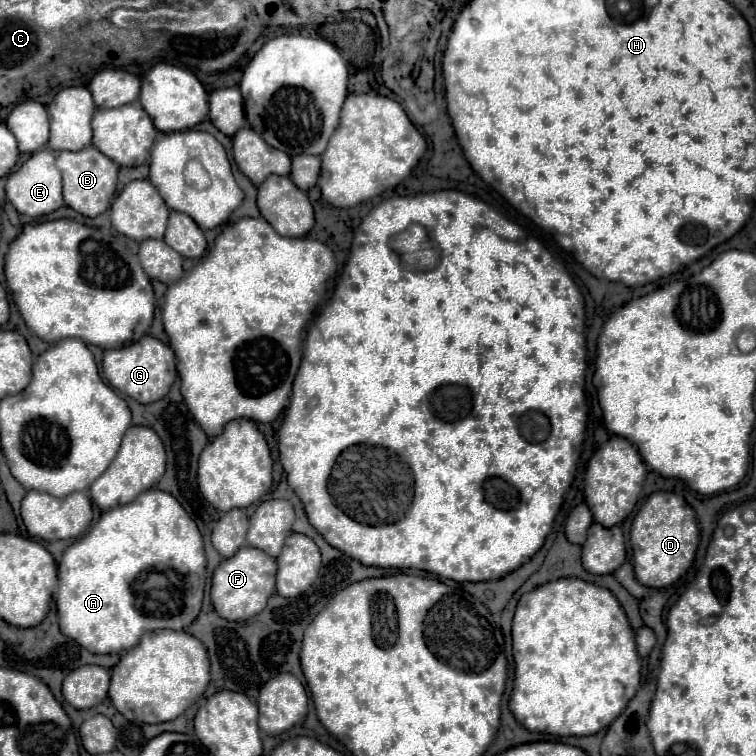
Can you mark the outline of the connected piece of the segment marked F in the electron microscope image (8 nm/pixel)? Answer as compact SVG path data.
M241 547L233 557L219 563L211 577L211 601L215 611L227 621L245 621L259 615L275 591L277 563L257 547Z

